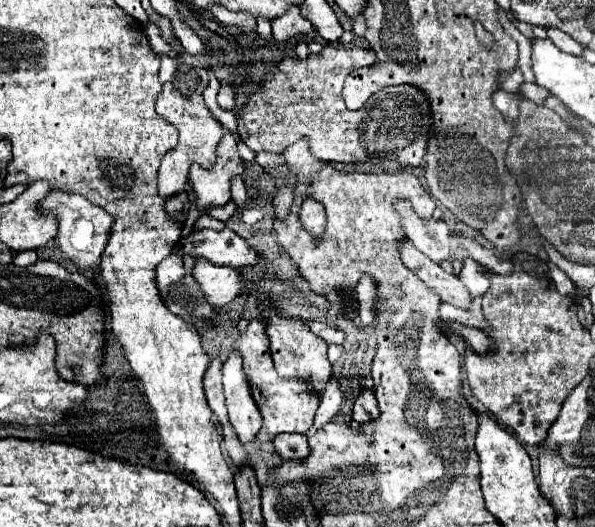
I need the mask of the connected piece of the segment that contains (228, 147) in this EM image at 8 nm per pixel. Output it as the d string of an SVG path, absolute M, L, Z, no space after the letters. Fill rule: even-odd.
M225 131L217 145L217 159L209 169L193 165L187 173L187 183L193 191L193 203L199 215L207 215L211 207L223 207L229 201L229 179L243 175L245 165L239 159L235 135Z

